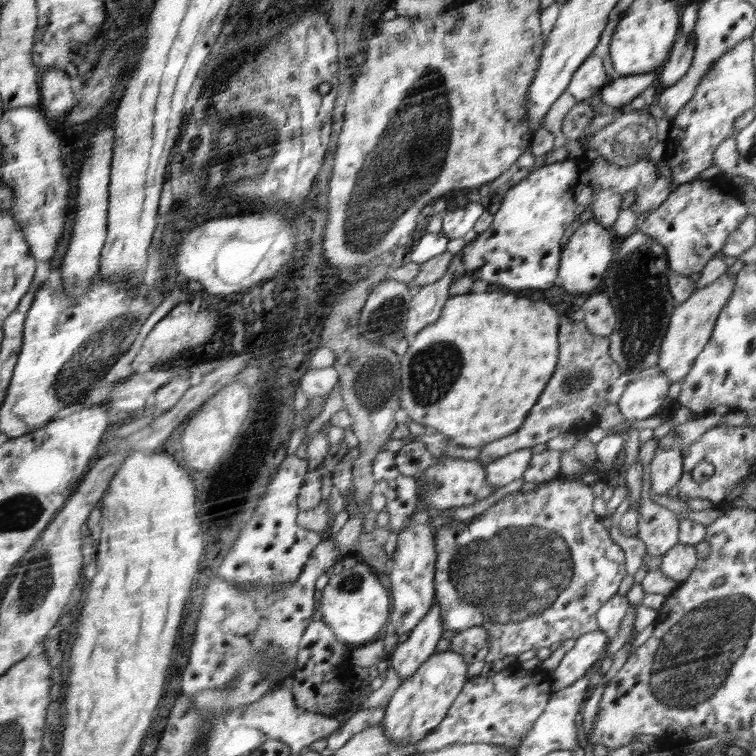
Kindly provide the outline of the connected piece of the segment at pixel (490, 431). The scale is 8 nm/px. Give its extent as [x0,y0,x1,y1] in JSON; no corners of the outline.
[400,292,558,448]

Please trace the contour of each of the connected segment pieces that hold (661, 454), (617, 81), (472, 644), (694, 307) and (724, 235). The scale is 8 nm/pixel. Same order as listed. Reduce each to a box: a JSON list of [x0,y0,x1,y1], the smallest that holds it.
[[650,444,684,494],[599,72,658,109],[450,627,491,678],[657,273,737,384],[641,177,749,276]]

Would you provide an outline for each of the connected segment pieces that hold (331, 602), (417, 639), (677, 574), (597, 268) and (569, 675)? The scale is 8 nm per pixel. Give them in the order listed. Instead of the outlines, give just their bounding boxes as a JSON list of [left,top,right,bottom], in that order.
[[319,562,390,646],[387,602,444,678],[659,543,698,582],[557,218,612,294],[552,629,607,693]]

